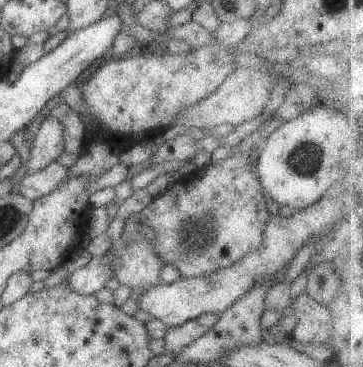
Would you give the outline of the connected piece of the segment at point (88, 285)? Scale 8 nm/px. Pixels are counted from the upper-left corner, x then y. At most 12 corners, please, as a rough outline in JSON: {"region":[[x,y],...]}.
{"region":[[91,258],[66,278],[76,294],[94,295],[111,278],[107,263]]}

